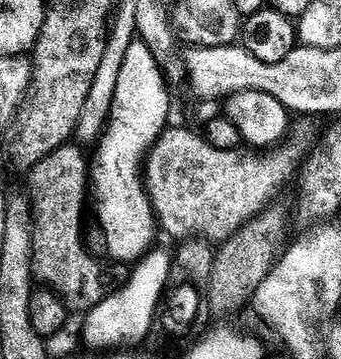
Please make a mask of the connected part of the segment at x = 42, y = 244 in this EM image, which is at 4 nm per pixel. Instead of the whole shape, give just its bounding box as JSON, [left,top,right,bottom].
[28,144,108,312]

